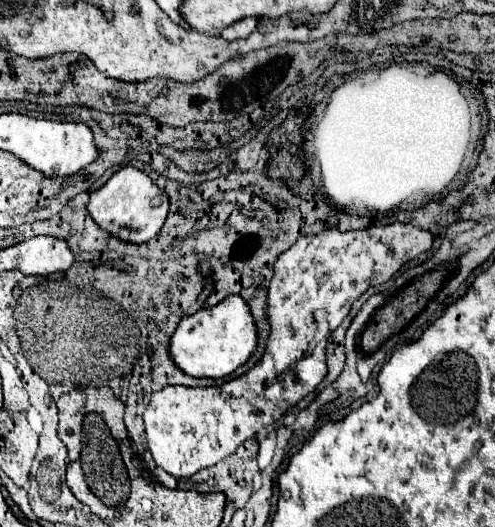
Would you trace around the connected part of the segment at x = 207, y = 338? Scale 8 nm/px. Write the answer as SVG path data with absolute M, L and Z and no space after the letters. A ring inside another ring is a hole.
M228 296L216 306L200 308L180 320L168 346L168 356L184 374L194 378L222 378L242 366L256 348L256 326L240 296Z

